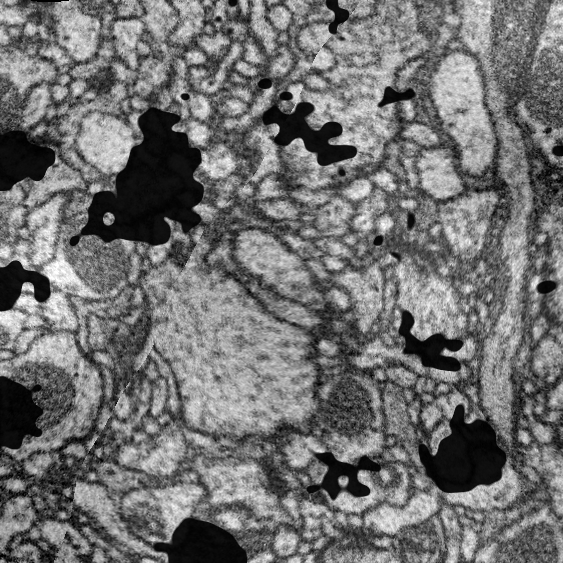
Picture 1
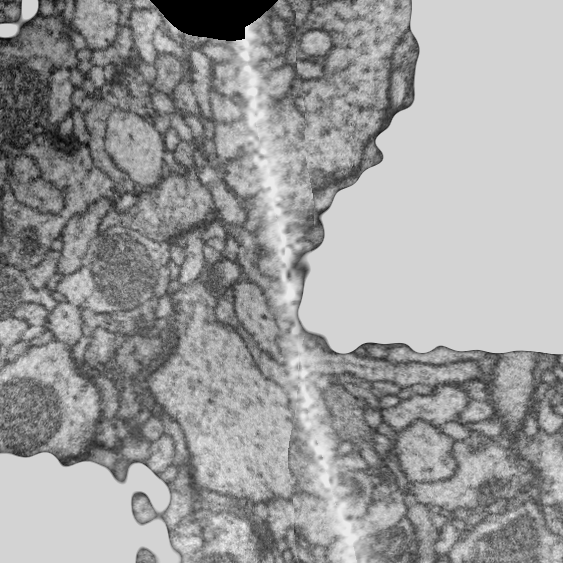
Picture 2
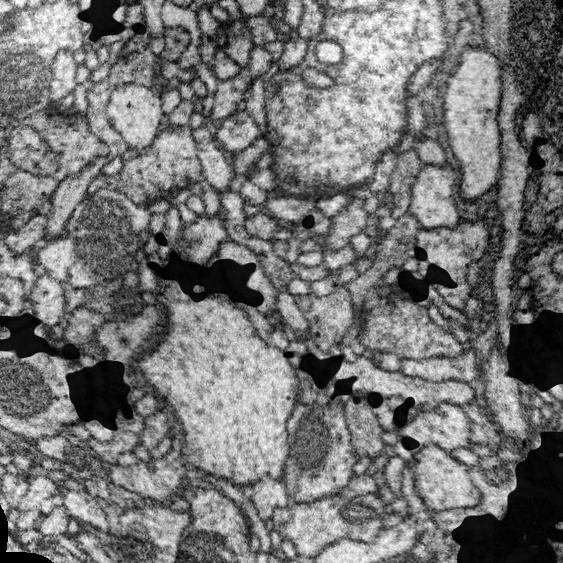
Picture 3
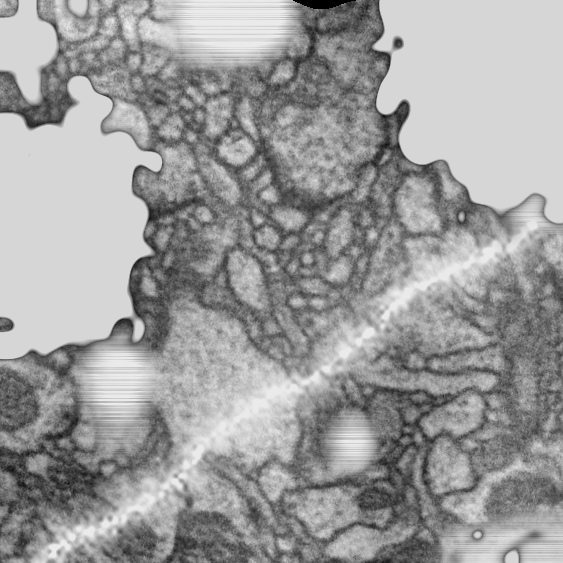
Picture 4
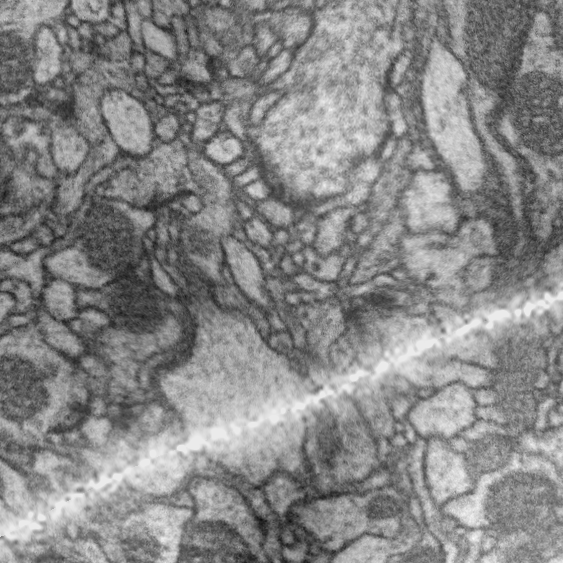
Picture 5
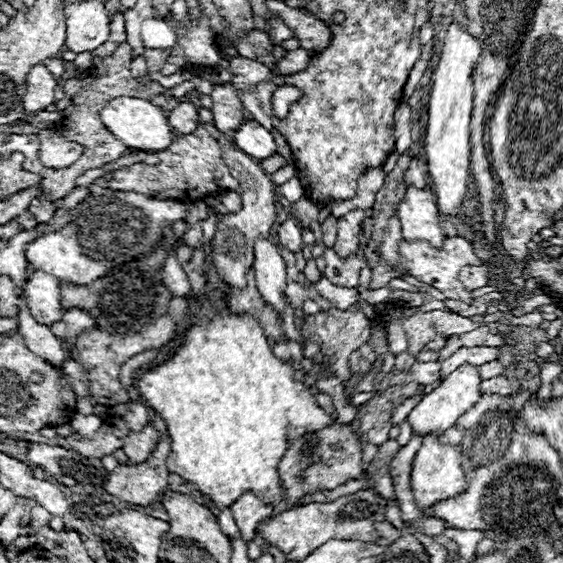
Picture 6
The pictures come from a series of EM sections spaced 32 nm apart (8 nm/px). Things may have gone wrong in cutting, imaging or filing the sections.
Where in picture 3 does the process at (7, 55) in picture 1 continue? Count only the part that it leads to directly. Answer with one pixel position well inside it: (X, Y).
(21, 51)

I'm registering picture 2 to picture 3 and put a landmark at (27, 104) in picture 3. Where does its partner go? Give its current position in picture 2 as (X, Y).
(26, 127)

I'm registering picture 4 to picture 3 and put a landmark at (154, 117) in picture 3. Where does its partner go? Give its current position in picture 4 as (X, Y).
(142, 130)

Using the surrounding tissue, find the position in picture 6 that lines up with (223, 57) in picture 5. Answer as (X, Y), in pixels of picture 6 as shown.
(230, 33)

